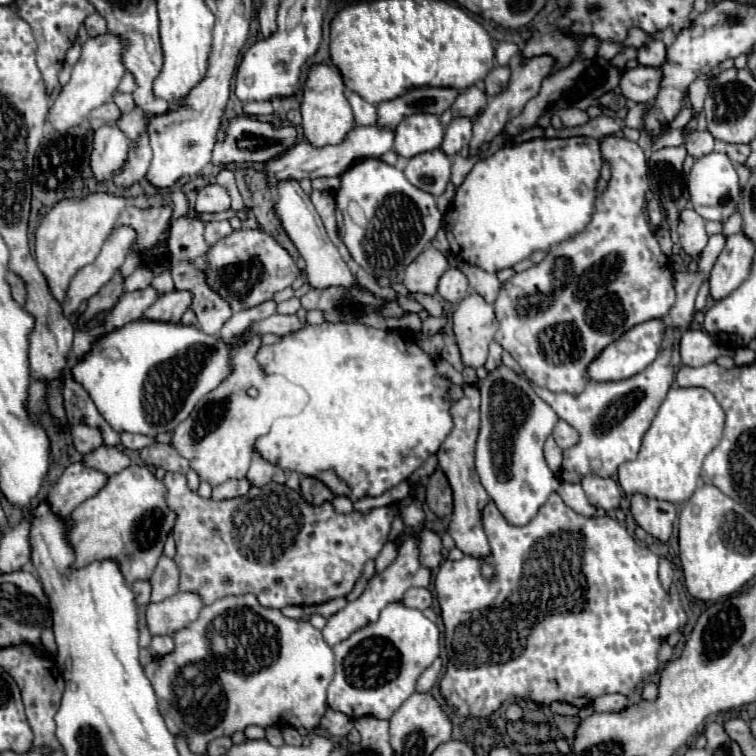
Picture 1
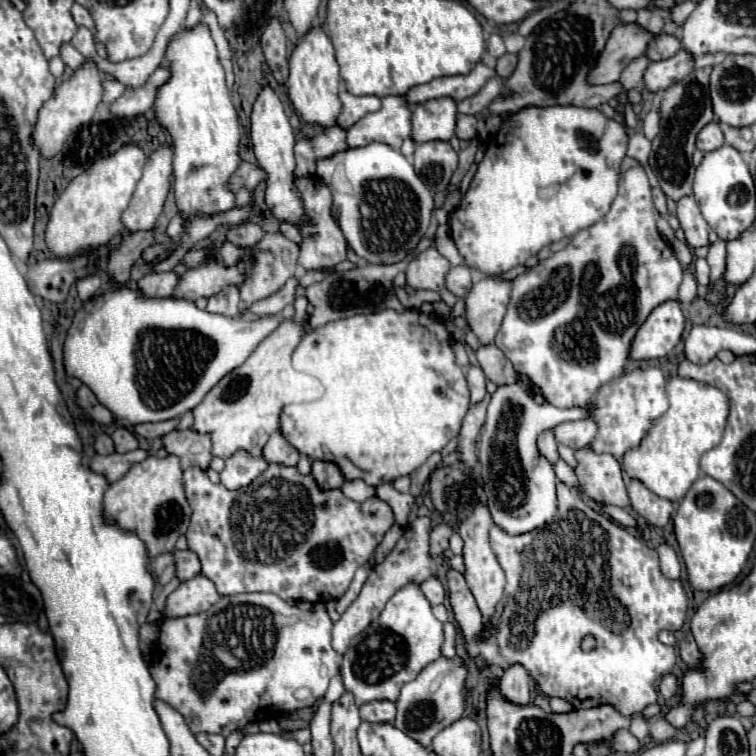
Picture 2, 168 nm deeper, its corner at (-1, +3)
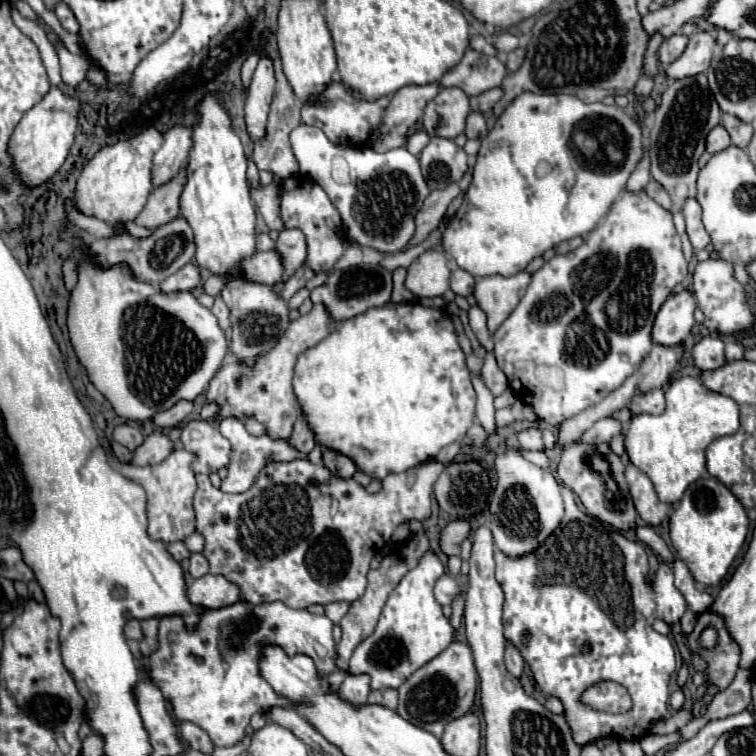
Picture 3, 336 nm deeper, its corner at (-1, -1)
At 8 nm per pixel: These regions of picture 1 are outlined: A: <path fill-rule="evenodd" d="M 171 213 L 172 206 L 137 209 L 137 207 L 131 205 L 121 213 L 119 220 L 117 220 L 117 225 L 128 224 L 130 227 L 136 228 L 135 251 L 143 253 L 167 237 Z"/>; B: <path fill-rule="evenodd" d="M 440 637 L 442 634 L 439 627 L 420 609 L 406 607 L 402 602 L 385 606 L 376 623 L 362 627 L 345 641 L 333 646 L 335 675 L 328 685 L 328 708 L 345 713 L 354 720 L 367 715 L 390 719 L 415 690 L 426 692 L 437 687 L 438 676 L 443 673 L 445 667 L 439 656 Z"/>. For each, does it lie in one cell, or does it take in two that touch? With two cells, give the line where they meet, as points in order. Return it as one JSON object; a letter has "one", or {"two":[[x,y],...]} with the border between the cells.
{"A":"one","B":{"two":[[439,657],[418,677],[415,684],[416,689]]}}

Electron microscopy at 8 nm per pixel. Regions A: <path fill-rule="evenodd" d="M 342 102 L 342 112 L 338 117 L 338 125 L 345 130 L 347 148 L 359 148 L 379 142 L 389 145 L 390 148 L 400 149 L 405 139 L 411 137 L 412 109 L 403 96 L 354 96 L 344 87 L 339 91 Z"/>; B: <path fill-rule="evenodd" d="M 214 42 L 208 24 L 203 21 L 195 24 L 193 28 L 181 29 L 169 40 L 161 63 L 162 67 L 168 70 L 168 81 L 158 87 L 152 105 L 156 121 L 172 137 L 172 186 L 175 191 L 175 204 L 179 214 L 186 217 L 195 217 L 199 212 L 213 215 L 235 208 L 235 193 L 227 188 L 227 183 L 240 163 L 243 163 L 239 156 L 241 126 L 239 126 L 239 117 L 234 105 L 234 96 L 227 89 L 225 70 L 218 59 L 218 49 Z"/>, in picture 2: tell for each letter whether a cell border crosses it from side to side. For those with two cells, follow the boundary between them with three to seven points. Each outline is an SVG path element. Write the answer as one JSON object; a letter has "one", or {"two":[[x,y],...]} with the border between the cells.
{"A":{"two":[[381,99],[381,105],[376,111],[364,115],[345,131]]},"B":"one"}

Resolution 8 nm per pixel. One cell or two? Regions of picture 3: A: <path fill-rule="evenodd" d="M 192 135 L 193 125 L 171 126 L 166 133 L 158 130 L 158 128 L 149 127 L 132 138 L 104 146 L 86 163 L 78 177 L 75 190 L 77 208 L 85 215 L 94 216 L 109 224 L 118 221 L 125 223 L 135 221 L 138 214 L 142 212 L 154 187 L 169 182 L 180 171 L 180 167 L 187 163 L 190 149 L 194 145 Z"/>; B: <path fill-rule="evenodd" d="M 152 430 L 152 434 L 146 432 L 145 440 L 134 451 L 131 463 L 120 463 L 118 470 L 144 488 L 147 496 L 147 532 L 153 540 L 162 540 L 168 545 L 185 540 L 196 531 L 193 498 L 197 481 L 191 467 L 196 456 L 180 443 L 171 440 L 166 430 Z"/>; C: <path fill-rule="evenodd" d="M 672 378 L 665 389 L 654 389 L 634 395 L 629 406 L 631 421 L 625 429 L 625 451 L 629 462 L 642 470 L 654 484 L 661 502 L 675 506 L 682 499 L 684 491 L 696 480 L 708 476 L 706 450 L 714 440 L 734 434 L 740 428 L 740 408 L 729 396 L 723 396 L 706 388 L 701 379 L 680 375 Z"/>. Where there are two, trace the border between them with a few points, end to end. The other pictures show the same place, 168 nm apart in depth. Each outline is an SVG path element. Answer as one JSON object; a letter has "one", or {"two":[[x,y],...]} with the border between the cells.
{"A":{"two":[[163,133],[161,145],[152,159],[151,173],[154,186]]},"B":{"two":[[180,444],[157,463],[146,465],[131,463]]},"C":{"two":[[664,390],[664,408],[659,414],[640,412],[632,416]]}}

